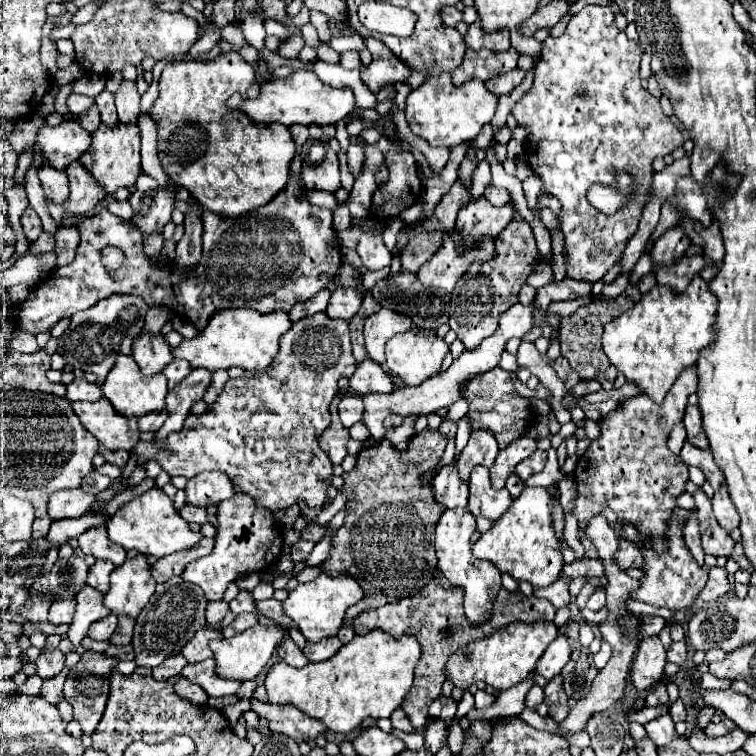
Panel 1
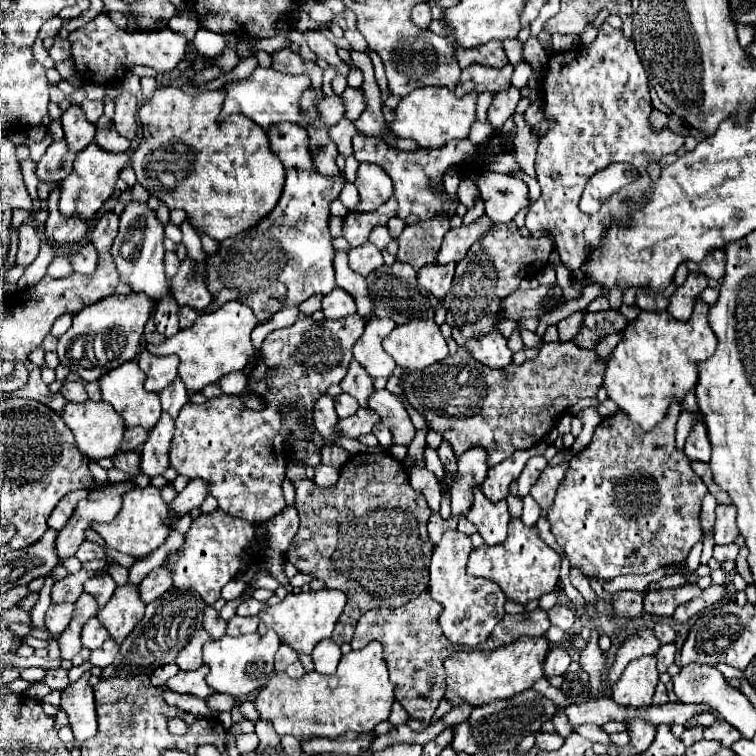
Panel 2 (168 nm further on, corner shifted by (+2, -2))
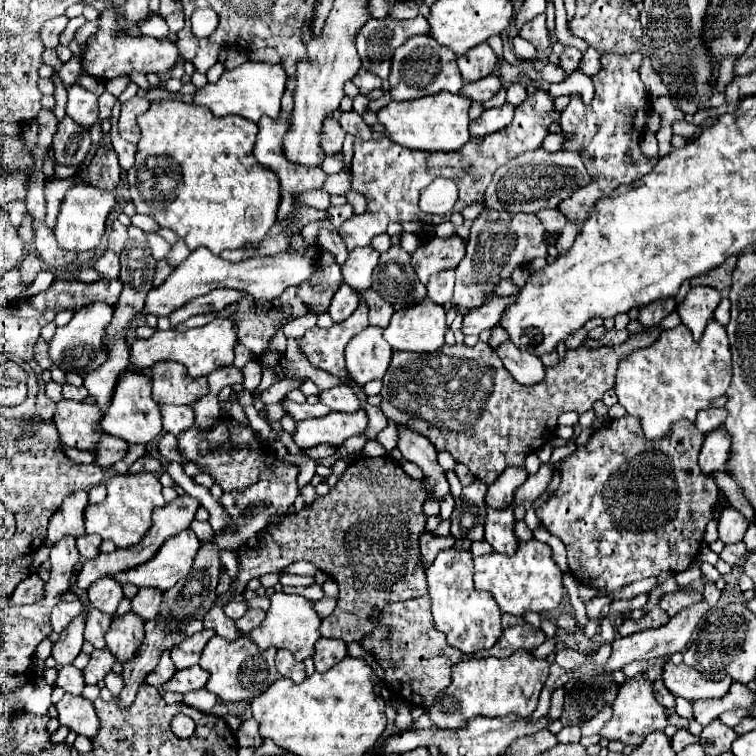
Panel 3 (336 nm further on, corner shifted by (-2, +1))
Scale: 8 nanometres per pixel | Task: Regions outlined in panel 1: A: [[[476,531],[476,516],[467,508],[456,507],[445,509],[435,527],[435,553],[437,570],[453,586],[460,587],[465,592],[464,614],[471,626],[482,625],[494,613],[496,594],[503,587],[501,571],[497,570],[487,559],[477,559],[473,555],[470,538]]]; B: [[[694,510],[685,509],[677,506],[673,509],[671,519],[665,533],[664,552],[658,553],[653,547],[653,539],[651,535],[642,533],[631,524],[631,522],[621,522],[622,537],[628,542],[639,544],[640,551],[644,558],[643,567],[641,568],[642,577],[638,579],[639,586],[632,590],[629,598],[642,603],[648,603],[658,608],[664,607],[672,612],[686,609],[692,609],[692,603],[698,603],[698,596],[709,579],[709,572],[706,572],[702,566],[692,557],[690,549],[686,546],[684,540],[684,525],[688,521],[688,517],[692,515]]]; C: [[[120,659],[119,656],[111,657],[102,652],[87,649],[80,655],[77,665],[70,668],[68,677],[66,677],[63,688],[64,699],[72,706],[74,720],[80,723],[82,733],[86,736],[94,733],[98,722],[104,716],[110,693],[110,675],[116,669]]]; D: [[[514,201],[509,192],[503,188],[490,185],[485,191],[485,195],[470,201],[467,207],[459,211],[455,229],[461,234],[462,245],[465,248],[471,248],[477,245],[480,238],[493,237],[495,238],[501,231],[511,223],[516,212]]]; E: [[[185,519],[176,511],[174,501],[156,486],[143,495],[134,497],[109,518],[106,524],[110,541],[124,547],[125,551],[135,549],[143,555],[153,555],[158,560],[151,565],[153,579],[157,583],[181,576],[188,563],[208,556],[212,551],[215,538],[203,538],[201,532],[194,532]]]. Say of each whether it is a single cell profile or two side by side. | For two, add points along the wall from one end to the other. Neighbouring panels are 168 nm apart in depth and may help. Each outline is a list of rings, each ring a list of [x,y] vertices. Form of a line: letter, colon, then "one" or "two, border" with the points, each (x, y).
A: one
B: one
C: one
D: two, border (484, 196), (495, 205), (513, 204)
E: two, border (203, 539), (195, 545), (176, 550), (158, 558)

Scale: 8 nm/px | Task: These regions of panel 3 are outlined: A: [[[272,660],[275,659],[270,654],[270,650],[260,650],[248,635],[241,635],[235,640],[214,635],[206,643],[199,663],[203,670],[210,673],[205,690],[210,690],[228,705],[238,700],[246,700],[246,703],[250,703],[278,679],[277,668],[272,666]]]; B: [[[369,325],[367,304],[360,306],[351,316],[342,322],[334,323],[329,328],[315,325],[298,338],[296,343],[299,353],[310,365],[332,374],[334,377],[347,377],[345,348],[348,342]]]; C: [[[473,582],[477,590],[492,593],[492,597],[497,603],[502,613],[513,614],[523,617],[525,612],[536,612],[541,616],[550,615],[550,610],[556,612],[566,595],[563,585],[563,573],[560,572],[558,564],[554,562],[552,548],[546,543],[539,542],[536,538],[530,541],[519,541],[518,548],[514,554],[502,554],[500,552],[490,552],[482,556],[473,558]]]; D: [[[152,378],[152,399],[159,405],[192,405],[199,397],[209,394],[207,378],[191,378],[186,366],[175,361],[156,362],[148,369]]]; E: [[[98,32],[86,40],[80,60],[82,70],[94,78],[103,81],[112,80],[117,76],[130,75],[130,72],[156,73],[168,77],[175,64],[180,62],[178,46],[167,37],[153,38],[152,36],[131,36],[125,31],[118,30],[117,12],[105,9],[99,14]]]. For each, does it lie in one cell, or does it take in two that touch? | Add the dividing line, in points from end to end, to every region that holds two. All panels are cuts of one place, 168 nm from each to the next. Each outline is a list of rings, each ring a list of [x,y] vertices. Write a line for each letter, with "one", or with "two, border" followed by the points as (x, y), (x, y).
A: one
B: one
C: one
D: one
E: one

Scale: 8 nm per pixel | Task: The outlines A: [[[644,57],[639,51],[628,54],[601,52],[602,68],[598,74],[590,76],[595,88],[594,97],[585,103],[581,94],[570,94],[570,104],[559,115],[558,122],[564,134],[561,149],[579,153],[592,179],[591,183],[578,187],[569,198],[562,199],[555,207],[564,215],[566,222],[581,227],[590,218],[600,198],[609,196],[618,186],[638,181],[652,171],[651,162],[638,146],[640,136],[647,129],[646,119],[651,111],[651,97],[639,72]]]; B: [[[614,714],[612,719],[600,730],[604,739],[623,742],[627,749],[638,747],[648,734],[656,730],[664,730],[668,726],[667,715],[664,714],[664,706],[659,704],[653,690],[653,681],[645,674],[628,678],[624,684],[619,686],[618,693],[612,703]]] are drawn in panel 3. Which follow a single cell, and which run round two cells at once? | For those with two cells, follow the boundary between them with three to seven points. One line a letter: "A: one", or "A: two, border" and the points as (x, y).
A: one
B: one

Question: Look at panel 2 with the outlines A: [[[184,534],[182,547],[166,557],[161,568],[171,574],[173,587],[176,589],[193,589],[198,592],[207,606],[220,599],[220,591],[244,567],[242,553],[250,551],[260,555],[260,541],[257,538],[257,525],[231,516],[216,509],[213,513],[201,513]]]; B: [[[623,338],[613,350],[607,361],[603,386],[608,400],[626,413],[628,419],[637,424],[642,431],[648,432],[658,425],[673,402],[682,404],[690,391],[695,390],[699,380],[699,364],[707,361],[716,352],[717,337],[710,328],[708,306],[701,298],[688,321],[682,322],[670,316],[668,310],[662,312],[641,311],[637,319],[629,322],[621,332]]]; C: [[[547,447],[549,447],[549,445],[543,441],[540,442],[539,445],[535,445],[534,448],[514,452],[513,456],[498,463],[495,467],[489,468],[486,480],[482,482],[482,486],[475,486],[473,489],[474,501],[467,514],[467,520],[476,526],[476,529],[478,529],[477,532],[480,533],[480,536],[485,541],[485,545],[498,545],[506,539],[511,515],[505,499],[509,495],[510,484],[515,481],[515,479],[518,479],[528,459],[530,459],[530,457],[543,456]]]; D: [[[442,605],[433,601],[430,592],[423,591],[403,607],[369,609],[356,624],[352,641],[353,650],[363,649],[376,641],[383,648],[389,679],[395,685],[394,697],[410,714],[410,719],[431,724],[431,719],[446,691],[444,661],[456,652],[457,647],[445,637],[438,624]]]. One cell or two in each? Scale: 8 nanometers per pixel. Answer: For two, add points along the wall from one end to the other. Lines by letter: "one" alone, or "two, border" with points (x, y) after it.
A: one
B: one
C: two, border (480, 486), (479, 489), (493, 502), (504, 499)
D: one

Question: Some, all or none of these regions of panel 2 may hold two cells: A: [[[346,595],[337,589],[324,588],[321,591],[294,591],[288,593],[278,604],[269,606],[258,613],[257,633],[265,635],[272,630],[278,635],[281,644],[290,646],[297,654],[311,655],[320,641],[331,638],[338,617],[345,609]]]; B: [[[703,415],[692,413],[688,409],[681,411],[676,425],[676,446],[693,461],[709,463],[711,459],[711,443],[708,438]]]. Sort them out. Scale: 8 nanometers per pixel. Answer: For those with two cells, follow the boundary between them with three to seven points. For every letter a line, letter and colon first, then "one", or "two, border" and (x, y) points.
A: one
B: two, border (701, 421), (698, 419), (693, 424), (685, 438), (683, 449)

